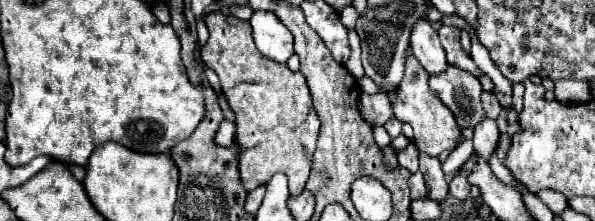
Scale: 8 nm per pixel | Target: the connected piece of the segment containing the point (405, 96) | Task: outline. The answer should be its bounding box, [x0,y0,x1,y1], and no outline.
[394,54,462,156]

